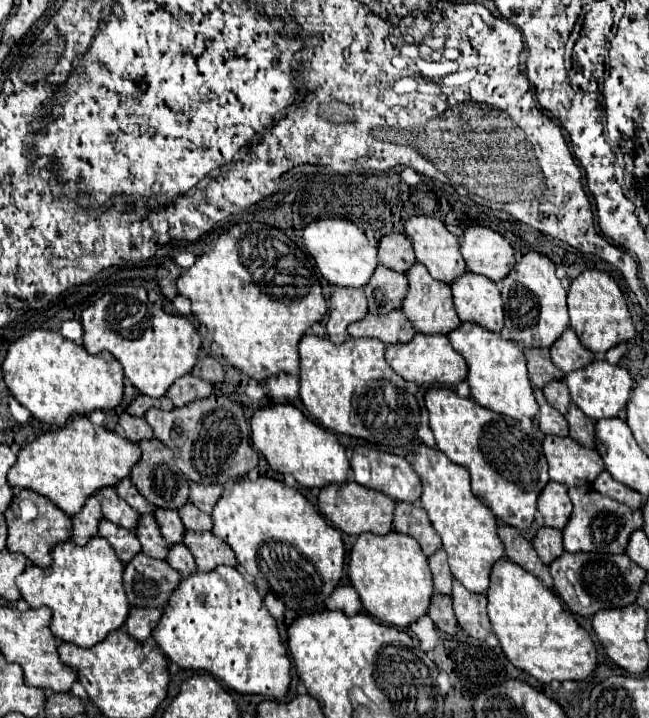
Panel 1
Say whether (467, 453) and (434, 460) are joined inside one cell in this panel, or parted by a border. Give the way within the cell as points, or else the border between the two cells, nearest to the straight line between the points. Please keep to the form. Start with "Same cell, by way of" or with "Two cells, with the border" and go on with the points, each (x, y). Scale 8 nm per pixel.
Two cells, with the border (436, 448), (444, 453), (446, 457), (449, 457), (452, 463), (457, 463), (468, 469), (472, 493), (490, 508), (490, 511), (494, 513), (498, 521)

